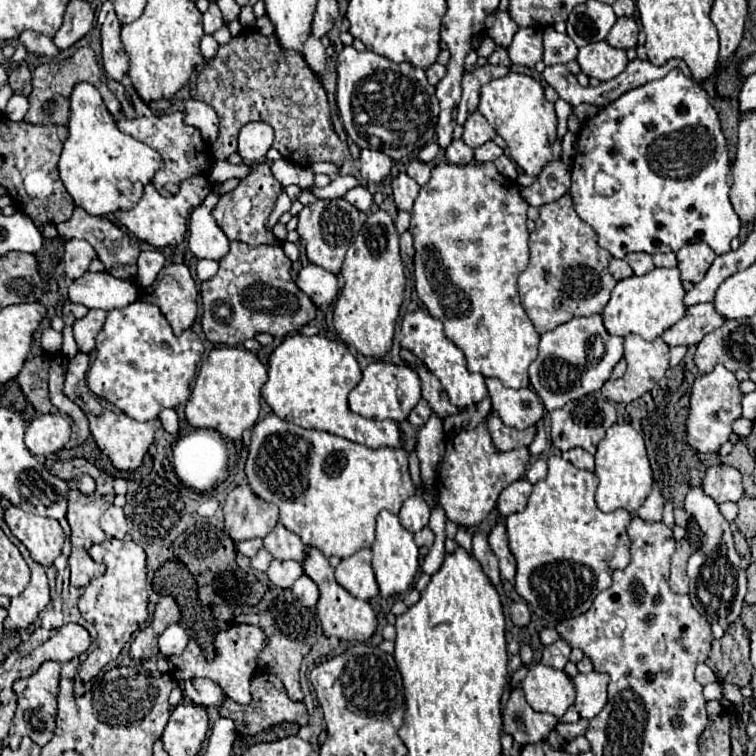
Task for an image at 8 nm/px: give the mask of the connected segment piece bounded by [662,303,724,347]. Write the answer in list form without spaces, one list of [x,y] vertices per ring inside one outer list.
[[[700,303],[700,305],[688,307],[686,315],[662,333],[662,339],[668,347],[698,345],[706,333],[714,331],[722,323],[724,319],[714,311],[712,303]]]

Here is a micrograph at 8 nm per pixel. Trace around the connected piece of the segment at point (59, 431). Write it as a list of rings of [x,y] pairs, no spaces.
[[[40,415],[28,429],[24,443],[36,457],[46,457],[60,451],[70,439],[70,423],[62,415]]]

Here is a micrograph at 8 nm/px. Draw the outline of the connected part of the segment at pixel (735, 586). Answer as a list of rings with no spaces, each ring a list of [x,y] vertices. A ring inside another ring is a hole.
[[[692,487],[684,501],[686,513],[692,513],[696,523],[702,529],[702,545],[688,559],[688,577],[690,577],[690,599],[692,605],[704,615],[710,623],[718,621],[724,629],[738,619],[744,595],[746,595],[746,573],[740,569],[740,557],[732,541],[732,525],[718,511],[718,503],[704,493],[702,487]]]

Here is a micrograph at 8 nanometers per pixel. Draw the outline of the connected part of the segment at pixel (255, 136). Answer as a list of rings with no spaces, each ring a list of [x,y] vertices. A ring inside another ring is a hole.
[[[262,121],[246,123],[238,137],[238,153],[246,163],[256,163],[266,157],[272,143],[274,143],[274,131],[270,125]]]

